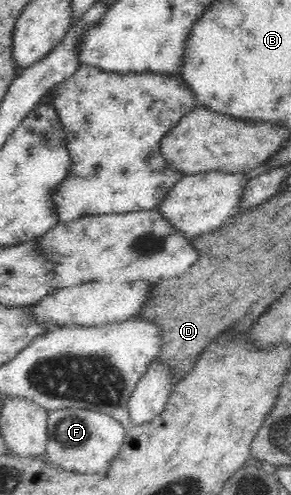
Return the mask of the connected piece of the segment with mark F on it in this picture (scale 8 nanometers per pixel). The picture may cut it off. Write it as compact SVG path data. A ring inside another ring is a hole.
M83 408L49 410L47 412L48 444L45 454L50 458L51 463L57 465L59 469L77 474L101 473L110 468L110 462L118 456L122 443L126 440L126 431L127 428L122 426L117 420L95 410Z

